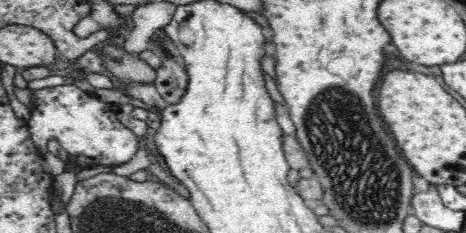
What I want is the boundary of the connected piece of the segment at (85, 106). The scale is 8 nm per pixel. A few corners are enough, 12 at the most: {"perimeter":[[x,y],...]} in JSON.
{"perimeter":[[75,85],[31,92],[27,126],[42,155],[58,140],[75,162],[112,168],[138,137]]}

